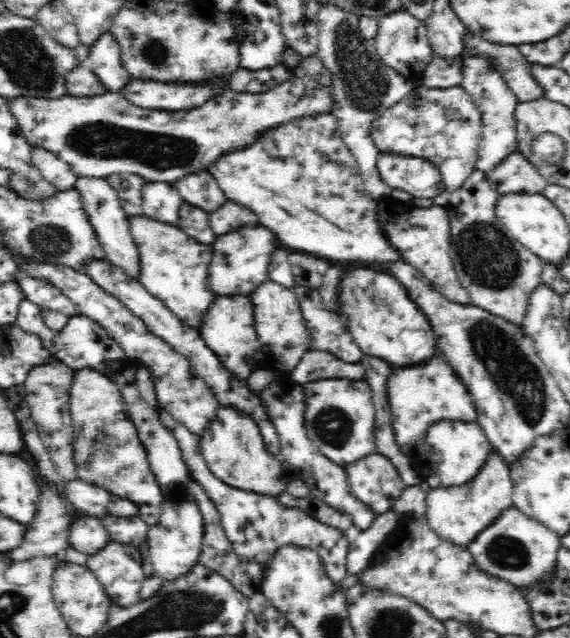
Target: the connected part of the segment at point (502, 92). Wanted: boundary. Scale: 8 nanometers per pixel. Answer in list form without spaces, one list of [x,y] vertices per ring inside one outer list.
[[[465,54],[461,62],[462,82],[476,104],[481,115],[481,138],[477,155],[477,170],[487,175],[500,166],[508,154],[517,150],[517,123],[515,109],[519,104],[514,92],[502,77],[498,69],[494,69],[486,57]]]

